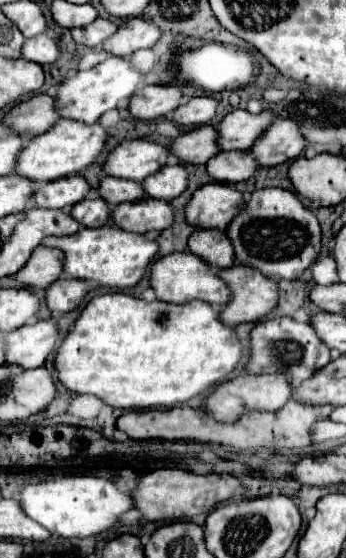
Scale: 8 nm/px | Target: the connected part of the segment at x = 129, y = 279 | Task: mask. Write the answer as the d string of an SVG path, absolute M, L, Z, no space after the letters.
M112 224L100 226L100 228L80 228L76 234L60 236L60 238L50 236L50 238L44 238L42 246L58 248L64 252L64 262L62 262L64 276L96 282L100 286L110 286L110 288L136 286L158 252L158 244L154 240L146 240L142 234L126 232Z

